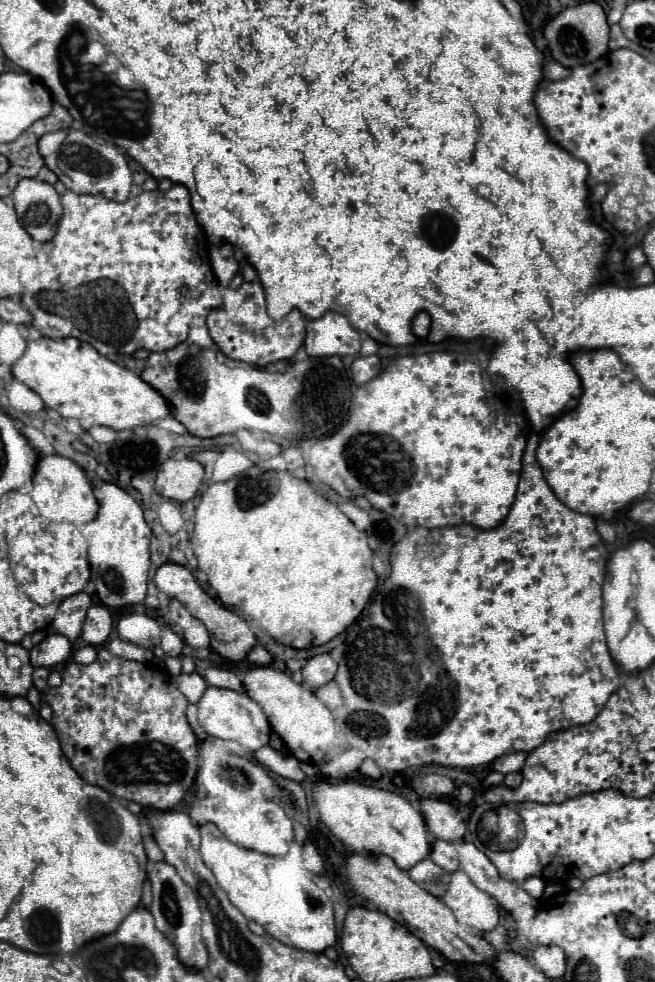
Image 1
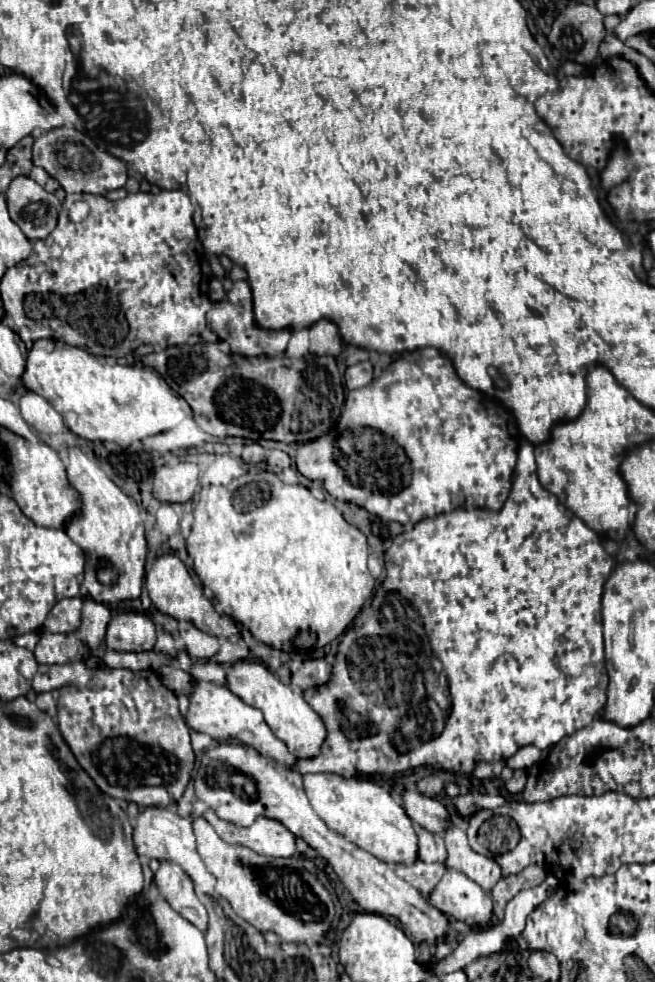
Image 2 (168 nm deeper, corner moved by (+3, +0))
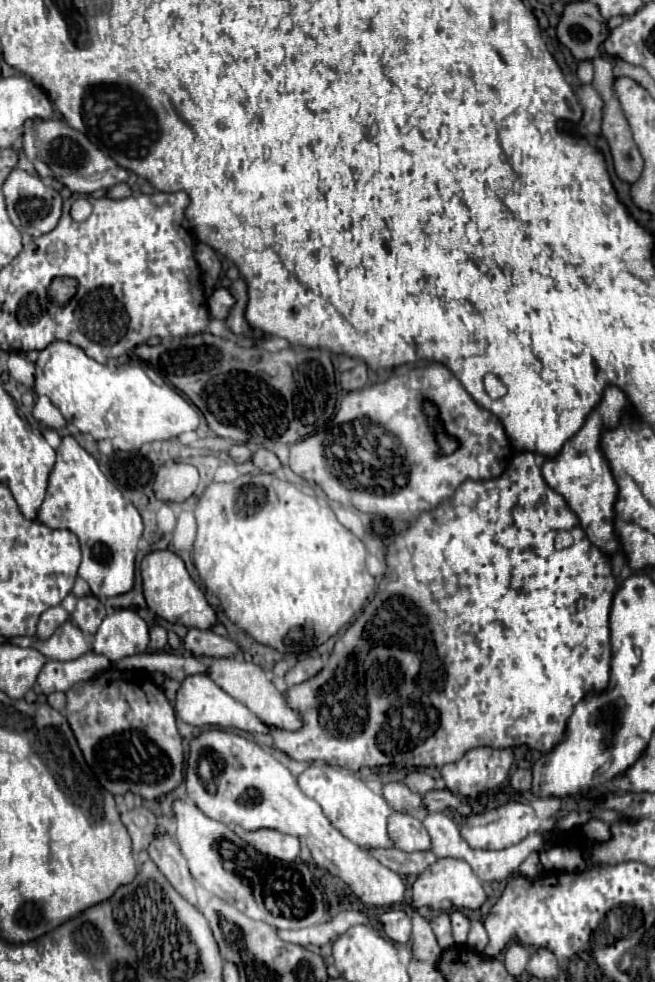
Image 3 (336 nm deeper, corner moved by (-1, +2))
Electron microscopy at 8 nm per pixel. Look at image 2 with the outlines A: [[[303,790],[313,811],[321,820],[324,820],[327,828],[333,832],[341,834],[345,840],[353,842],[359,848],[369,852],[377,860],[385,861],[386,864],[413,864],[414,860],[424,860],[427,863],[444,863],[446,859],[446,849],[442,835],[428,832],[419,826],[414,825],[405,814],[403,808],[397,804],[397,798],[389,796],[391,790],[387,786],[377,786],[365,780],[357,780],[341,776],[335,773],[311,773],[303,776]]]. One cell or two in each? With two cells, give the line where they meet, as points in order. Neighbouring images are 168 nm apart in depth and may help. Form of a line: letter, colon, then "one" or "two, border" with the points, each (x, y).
A: two, border (414, 825), (414, 831), (417, 836), (418, 858)

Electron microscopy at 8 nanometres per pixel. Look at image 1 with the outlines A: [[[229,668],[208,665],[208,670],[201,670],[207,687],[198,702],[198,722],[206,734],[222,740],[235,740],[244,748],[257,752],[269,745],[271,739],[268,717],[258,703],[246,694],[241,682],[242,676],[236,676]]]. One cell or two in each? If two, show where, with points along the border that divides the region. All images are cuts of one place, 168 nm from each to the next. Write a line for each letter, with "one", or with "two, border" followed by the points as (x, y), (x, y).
A: two, border (207, 685), (226, 687), (244, 691)

